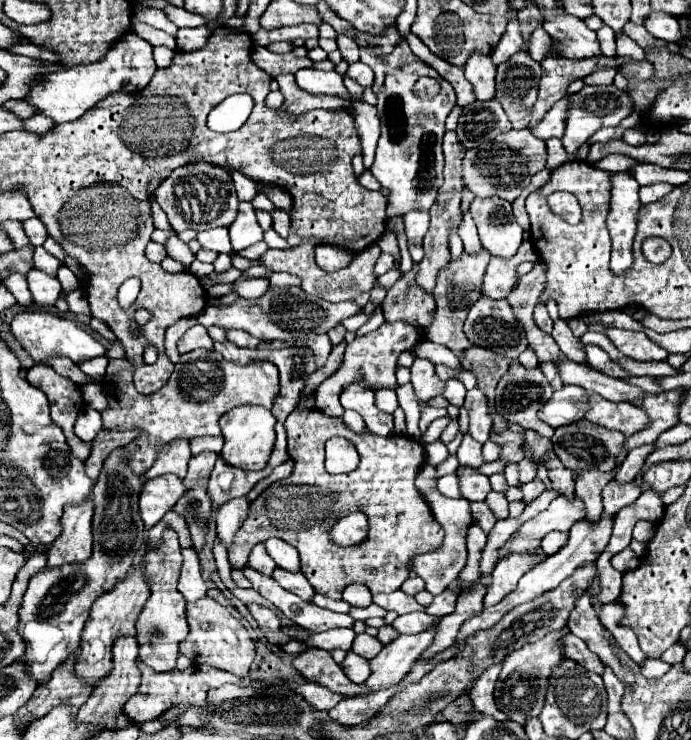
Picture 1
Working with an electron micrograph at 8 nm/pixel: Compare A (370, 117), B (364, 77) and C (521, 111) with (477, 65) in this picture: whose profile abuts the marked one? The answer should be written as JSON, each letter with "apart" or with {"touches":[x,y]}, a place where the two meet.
{"A":"apart","B":"apart","C":{"touches":[495,81]}}

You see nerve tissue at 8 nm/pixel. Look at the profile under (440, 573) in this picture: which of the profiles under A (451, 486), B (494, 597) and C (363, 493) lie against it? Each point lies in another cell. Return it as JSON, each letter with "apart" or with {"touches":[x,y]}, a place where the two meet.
{"A":{"touches":[443,494]},"B":"apart","C":{"touches":[432,514]}}

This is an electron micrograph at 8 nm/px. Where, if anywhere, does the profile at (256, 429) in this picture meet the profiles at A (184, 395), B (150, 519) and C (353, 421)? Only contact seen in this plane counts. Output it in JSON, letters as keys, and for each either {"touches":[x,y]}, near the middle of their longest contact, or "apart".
{"A":{"touches":[237,406]},"B":"apart","C":"apart"}

